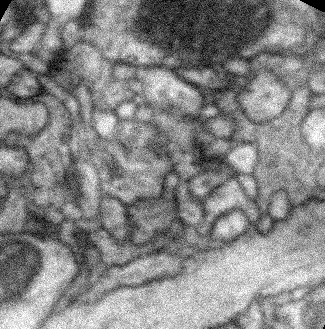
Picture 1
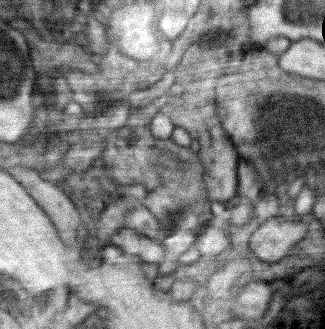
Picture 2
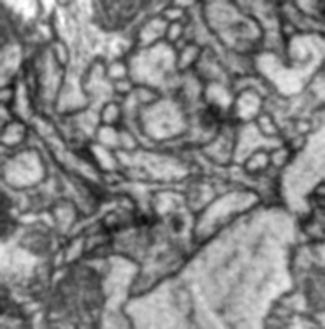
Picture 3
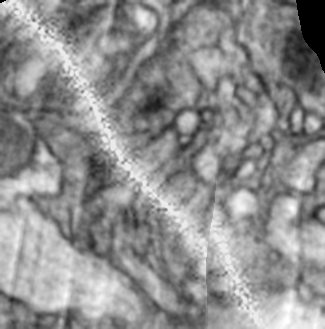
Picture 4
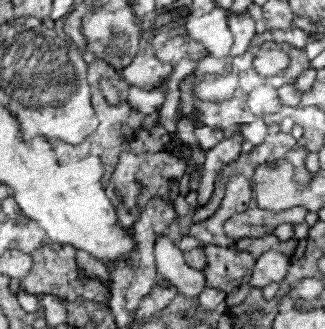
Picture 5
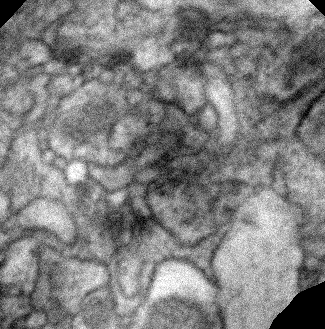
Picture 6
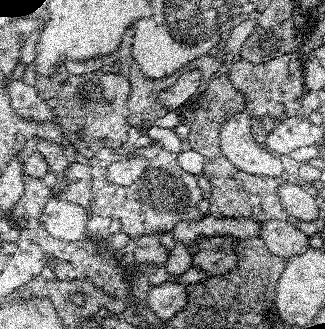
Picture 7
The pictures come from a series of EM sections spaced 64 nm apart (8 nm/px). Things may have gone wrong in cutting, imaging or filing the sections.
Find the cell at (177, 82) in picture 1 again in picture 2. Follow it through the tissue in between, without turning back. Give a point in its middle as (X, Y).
(219, 163)

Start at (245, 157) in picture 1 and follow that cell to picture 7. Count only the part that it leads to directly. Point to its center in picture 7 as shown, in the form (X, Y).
(65, 221)

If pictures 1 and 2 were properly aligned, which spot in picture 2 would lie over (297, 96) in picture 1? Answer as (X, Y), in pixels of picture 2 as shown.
(281, 267)

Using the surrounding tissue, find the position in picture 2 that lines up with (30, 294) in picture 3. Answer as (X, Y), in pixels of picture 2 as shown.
(6, 3)

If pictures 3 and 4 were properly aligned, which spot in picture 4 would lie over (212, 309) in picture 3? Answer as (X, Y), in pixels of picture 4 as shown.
(42, 275)

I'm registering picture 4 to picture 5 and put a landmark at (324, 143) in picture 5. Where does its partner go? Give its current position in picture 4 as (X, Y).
(254, 76)

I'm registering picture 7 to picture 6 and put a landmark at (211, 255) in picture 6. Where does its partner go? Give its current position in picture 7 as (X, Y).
(113, 54)

